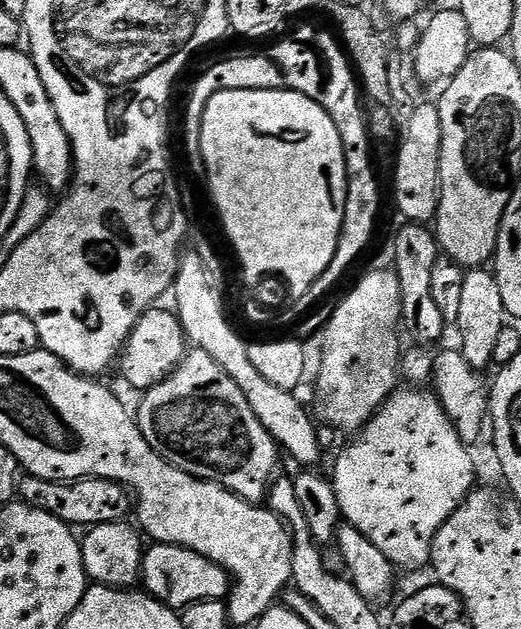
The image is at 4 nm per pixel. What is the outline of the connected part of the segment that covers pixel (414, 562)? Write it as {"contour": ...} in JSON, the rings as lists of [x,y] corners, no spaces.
{"contour":[[[427,387],[396,389],[375,412],[374,419],[358,430],[356,437],[359,438],[335,461],[333,484],[340,514],[346,524],[357,527],[377,551],[385,554],[392,565],[400,570],[426,570],[431,564],[431,545],[437,531],[458,511],[476,484],[472,450],[459,437],[452,414],[443,409],[436,394]]]}

